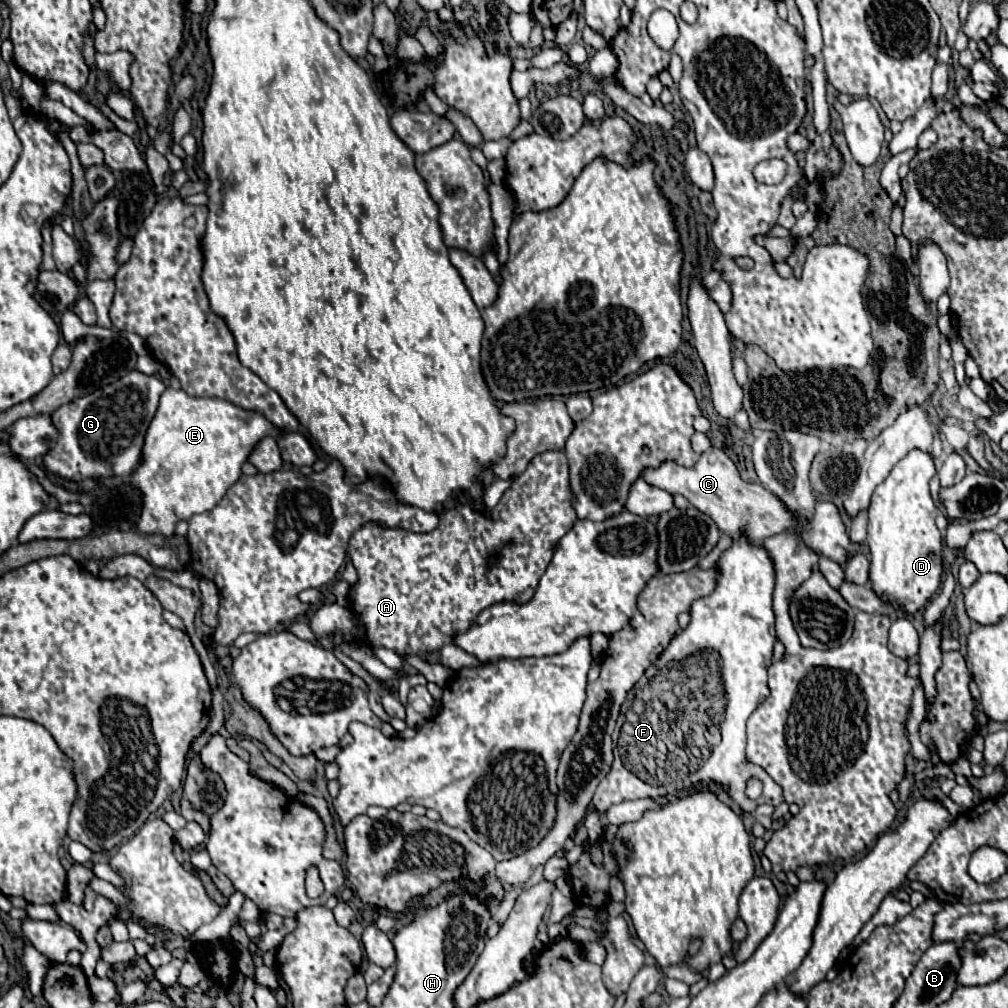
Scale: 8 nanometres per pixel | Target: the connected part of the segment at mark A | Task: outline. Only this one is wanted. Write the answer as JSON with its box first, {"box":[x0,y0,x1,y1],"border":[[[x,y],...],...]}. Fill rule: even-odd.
{"box":[348,451,578,657],"border":[[[546,451],[534,457],[526,471],[504,491],[490,517],[474,511],[470,503],[458,503],[454,509],[442,513],[440,525],[430,533],[386,529],[378,523],[366,523],[356,529],[348,541],[348,555],[356,567],[358,581],[350,587],[348,607],[364,631],[358,641],[368,643],[370,649],[392,649],[400,657],[432,653],[452,643],[454,633],[470,629],[486,607],[502,601],[518,601],[518,605],[530,601],[540,575],[554,555],[554,545],[558,545],[578,519],[570,499],[568,459],[562,451]],[[490,557],[498,557],[498,561],[488,565]]]}

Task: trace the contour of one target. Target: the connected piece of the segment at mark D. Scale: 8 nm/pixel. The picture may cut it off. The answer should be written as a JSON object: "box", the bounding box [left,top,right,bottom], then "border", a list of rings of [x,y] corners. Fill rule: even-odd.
{"box":[868,451,944,613],"border":[[[910,451],[898,461],[882,485],[876,487],[868,509],[868,549],[870,549],[870,587],[884,601],[902,607],[906,613],[924,609],[938,591],[944,573],[944,541],[934,519],[938,509],[930,497],[928,481],[936,475],[930,453]]]}

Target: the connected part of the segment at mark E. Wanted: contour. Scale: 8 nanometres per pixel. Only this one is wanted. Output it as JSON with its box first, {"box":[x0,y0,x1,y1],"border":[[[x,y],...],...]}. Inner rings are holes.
{"box":[130,387,280,535],"border":[[[168,387],[146,431],[142,461],[130,475],[130,485],[142,493],[142,511],[136,529],[146,535],[174,535],[176,523],[194,513],[210,511],[230,485],[242,475],[240,467],[252,447],[266,435],[280,435],[260,413],[240,409],[224,399],[190,397]]]}

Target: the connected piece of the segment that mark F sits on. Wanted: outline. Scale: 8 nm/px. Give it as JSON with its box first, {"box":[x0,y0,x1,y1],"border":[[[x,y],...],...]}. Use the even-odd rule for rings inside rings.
{"box":[592,537,784,813],"border":[[[742,537],[734,541],[734,545],[720,555],[718,571],[720,571],[720,577],[718,577],[718,585],[714,593],[692,603],[690,625],[670,641],[668,649],[660,655],[660,659],[630,689],[626,699],[628,711],[622,713],[618,721],[620,735],[618,735],[616,747],[620,757],[614,759],[610,773],[598,785],[592,799],[598,811],[606,811],[612,803],[622,803],[626,799],[664,797],[666,793],[688,789],[696,785],[698,781],[720,783],[726,789],[726,793],[746,813],[752,813],[762,803],[780,805],[784,801],[782,787],[760,765],[746,761],[746,753],[744,753],[746,721],[750,713],[770,695],[768,667],[772,663],[772,645],[776,641],[774,611],[772,611],[772,591],[774,591],[772,559],[764,547],[750,545]],[[652,763],[656,763],[654,767],[658,767],[660,771],[668,771],[668,765],[670,765],[670,767],[680,767],[682,775],[684,775],[684,769],[686,771],[690,769],[690,773],[686,773],[682,781],[674,781],[674,785],[652,785]],[[750,777],[758,777],[764,783],[764,791],[760,799],[756,801],[744,795],[746,779]]]}

